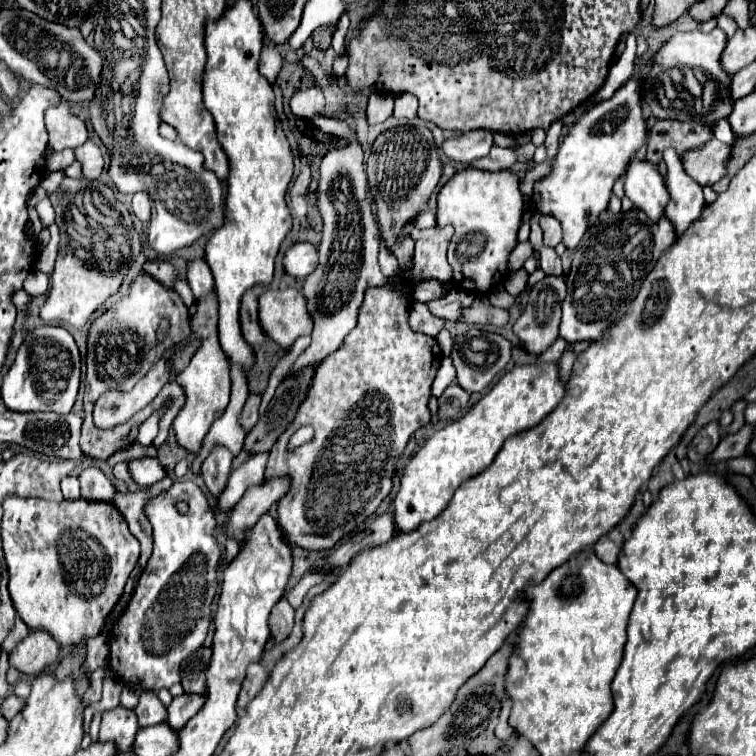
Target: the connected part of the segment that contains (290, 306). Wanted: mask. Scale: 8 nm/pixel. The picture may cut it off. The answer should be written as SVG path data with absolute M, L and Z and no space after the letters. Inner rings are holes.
M297 288L263 292L259 296L259 322L265 334L283 348L291 346L297 336L313 330L307 298Z

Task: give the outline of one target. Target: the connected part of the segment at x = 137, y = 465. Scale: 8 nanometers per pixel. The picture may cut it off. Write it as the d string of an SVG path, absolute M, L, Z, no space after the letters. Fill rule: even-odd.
M143 458L143 460L133 460L129 462L133 480L141 486L153 486L157 482L161 482L167 476L167 470L161 466L161 462L157 458Z

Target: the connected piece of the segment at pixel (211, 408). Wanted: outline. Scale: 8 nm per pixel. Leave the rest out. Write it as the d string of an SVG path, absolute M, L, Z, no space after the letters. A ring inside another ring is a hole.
M209 294L209 298L203 298L201 302L197 302L197 314L191 318L193 334L191 334L191 340L185 340L185 342L195 340L199 346L195 348L187 366L177 372L177 380L175 380L177 384L183 386L187 402L185 402L183 410L177 414L173 428L177 434L177 442L191 454L199 454L203 438L207 436L211 424L225 412L225 408L229 404L229 396L231 396L231 376L229 376L231 368L219 346L217 320L219 320L217 296Z

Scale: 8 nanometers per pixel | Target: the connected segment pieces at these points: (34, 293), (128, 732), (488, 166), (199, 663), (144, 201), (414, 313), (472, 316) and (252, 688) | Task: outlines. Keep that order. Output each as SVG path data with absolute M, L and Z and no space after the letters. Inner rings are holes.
M35 270L33 274L29 274L29 280L25 280L25 286L23 286L23 290L31 298L43 296L47 292L47 288L49 288L49 276L43 274L43 272L39 272L39 270Z
M117 706L117 708L103 714L99 740L101 742L111 740L117 744L119 752L127 752L133 746L137 732L139 732L137 714L131 708Z
M493 146L493 150L485 158L473 162L471 166L481 168L481 170L489 170L489 172L499 172L499 170L509 170L515 162L517 162L515 150Z
M201 646L191 658L187 658L181 666L183 674L181 674L181 686L185 692L195 692L195 694L203 694L207 690L207 682L205 682L205 672L209 668L211 662L211 648Z
M137 192L133 194L133 212L135 216L141 220L141 222L149 222L149 216L151 216L151 200L145 192Z
M413 302L409 324L415 332L423 332L427 336L437 336L443 330L443 318L433 316L427 302Z
M477 296L469 310L463 310L463 322L471 324L491 324L491 326L505 326L509 322L509 310L497 308L485 300L485 296Z
M251 664L247 668L247 678L245 678L245 682L241 686L241 692L239 692L239 698L237 698L237 708L243 710L261 692L265 682L267 682L267 674L265 674L263 666L261 664Z

